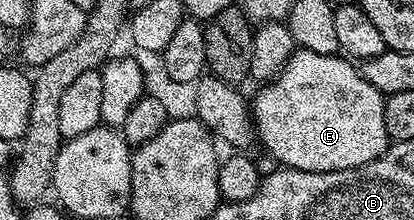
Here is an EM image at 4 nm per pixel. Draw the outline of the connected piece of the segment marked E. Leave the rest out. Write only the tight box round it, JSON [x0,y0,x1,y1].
[251,49,390,171]

